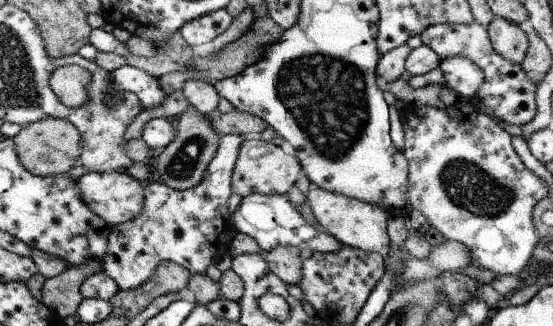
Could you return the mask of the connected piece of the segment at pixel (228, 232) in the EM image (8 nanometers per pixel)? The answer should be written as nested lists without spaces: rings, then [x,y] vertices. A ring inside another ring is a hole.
[[[237,133],[220,136],[219,147],[203,179],[191,189],[174,190],[155,178],[145,184],[143,213],[133,221],[112,226],[107,237],[107,255],[101,261],[103,271],[121,290],[143,285],[161,261],[173,261],[190,273],[205,274],[208,265],[221,259],[237,233],[229,213],[229,197],[241,143],[243,136]]]

